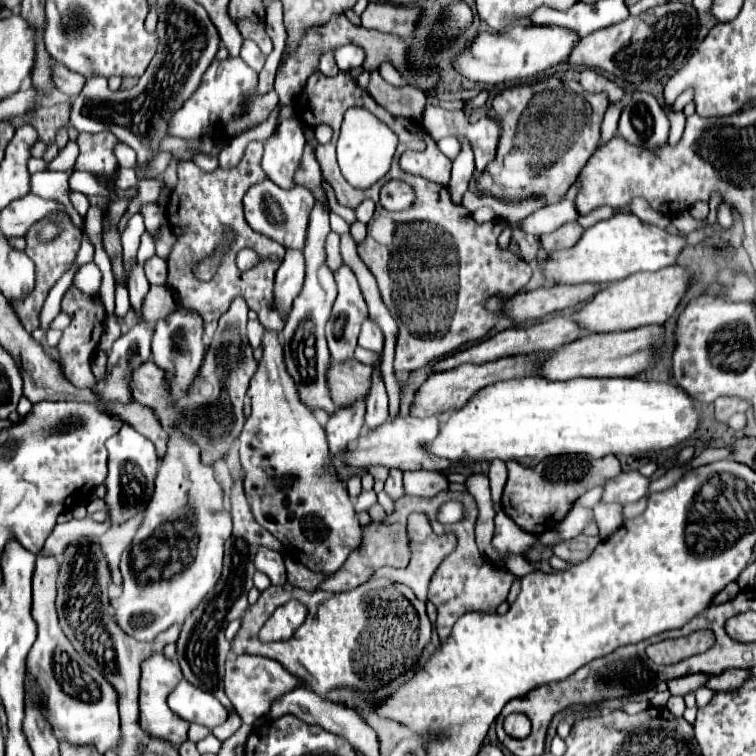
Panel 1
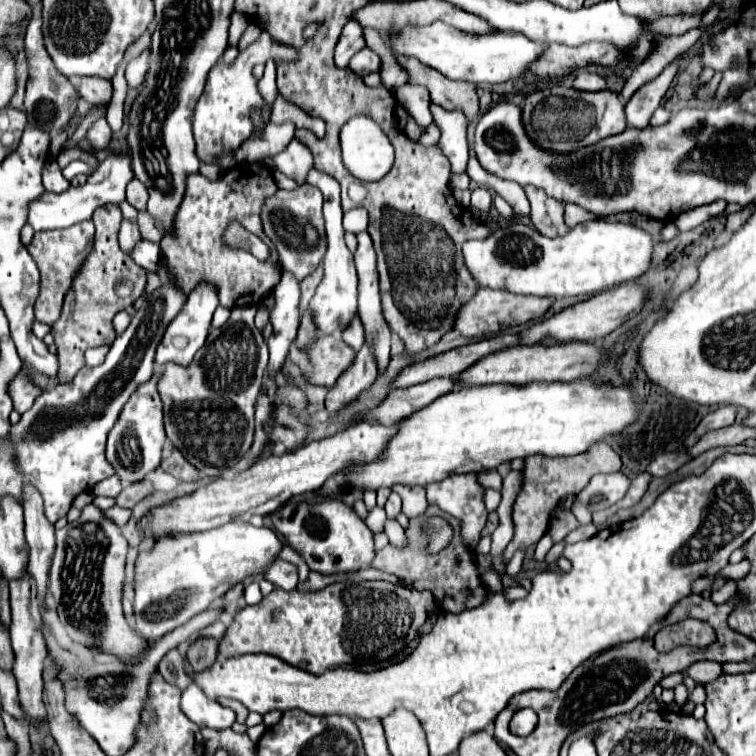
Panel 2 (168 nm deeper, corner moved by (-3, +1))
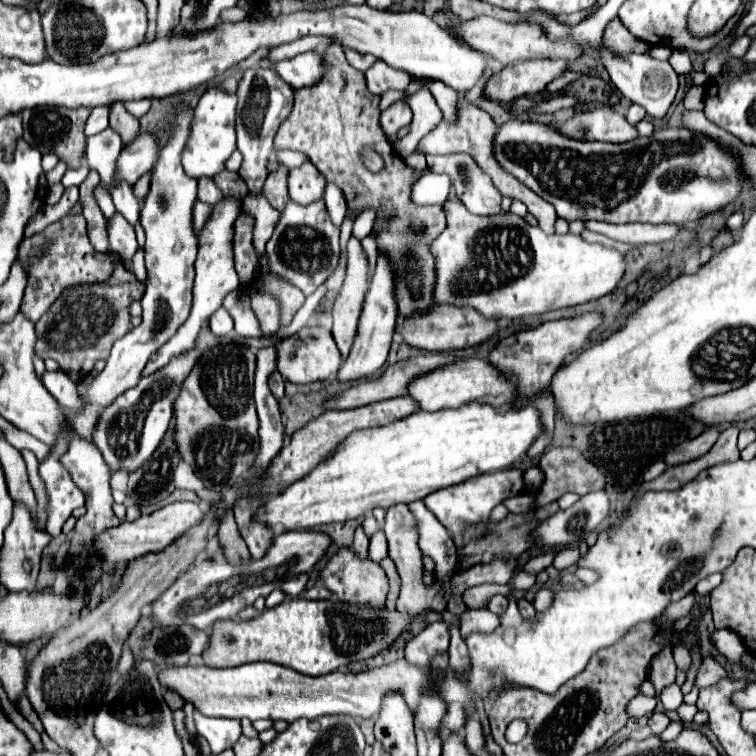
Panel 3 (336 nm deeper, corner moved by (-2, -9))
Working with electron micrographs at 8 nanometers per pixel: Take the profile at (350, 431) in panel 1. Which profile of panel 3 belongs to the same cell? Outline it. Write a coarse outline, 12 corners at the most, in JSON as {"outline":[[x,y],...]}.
{"outline":[[378,252],[356,338],[338,380],[386,362],[398,306],[390,260]]}

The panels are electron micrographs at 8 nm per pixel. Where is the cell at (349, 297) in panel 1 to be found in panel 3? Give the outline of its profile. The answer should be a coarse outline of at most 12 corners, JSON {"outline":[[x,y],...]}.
{"outline":[[328,184],[324,202],[332,222],[340,226],[346,200],[336,184]]}

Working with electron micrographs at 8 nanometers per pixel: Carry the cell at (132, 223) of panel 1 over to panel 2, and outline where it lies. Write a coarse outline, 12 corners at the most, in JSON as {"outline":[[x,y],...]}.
{"outline":[[109,154],[81,188],[45,192],[29,204],[33,230],[89,220],[125,202],[127,154]]}

